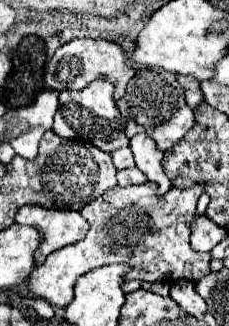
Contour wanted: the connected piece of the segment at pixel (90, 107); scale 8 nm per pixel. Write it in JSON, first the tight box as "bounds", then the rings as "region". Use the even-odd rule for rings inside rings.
{"bounds":[52,79,128,151],"region":[[[98,79],[92,81],[88,87],[84,87],[82,91],[62,91],[58,95],[60,105],[58,105],[58,113],[54,117],[54,125],[52,131],[58,137],[66,137],[66,139],[76,139],[76,141],[88,141],[94,147],[102,149],[102,151],[116,151],[120,147],[128,145],[128,137],[124,135],[124,119],[118,113],[116,101],[112,99],[112,89],[114,85],[110,85],[110,81],[106,79]]]}

